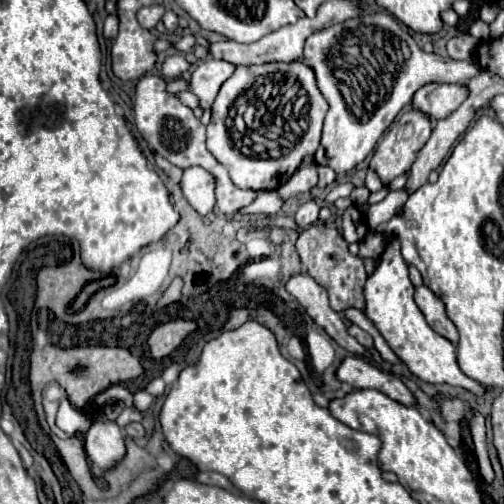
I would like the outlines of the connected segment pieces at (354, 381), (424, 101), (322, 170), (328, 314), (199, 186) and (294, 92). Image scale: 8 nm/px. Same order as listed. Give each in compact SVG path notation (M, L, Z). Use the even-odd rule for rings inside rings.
M346 356L338 370L336 376L340 382L348 382L352 388L360 390L360 388L374 388L384 392L386 396L394 398L400 404L412 406L416 400L410 394L410 390L402 384L400 378L396 378L394 374L386 374L378 368L374 368L370 362L358 358L358 356Z
M426 84L414 94L412 106L436 122L448 118L466 96L468 90L462 84Z
M318 166L318 176L320 176L320 184L318 186L326 188L326 186L330 186L334 182L336 172L330 166Z
M304 270L298 274L292 274L286 282L286 290L306 308L308 316L320 328L324 328L326 334L332 336L342 348L346 348L352 354L364 354L366 352L366 348L360 346L356 342L356 338L352 338L348 334L344 320L338 316L338 312L334 312L330 308L326 290L312 276L308 276Z
M200 166L186 168L180 186L182 186L186 200L192 204L192 208L198 214L204 216L214 208L214 204L216 204L216 196L214 196L216 178L212 178L212 174L208 174L204 168L200 168Z
M300 60L294 64L272 62L272 64L260 64L260 66L238 66L232 78L228 78L222 84L212 104L212 122L208 124L208 150L216 156L218 162L222 162L228 168L230 178L238 188L274 190L282 186L296 172L296 168L300 166L306 154L316 152L320 144L320 132L322 132L322 122L326 112L328 112L328 102L324 100L324 96L316 86L314 72L308 66L304 66ZM240 94L244 96L248 94L250 104L254 104L254 124L246 126L246 134L250 142L244 142L242 136L232 138L232 134L228 134L228 128L226 128L228 112ZM302 94L308 94L308 100L302 100ZM296 102L298 102L298 112L294 110ZM252 156L258 156L258 158L252 158Z

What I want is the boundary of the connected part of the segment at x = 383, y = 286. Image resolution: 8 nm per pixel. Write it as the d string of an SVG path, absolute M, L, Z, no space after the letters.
M394 238L386 244L384 252L380 254L374 272L368 276L364 284L364 298L366 298L366 318L378 328L382 338L394 350L394 354L408 366L408 370L424 382L430 384L452 384L466 390L472 390L476 396L484 392L484 386L470 380L456 364L456 348L450 340L436 334L424 320L424 314L414 302L414 286L408 278L408 266L400 256L400 242Z

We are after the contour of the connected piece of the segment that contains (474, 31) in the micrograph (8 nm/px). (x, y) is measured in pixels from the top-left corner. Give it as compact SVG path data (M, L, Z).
M474 20L474 24L470 26L470 30L468 30L474 38L488 38L490 36L490 28L488 28L488 24L484 22L484 20Z

